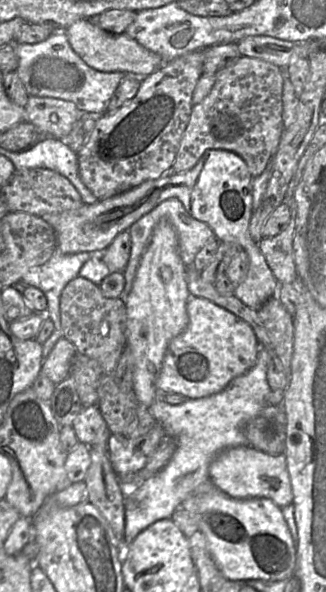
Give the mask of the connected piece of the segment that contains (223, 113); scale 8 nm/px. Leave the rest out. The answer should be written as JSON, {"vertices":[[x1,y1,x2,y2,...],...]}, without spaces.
{"vertices":[[241,56,236,61,215,73,215,82,209,94,192,106,188,125,182,135,174,163,173,173,182,173,193,168,202,155,211,149,231,151,247,164,252,177,259,176,275,155,284,131,282,119,282,89,285,73,278,66,258,58]]}

